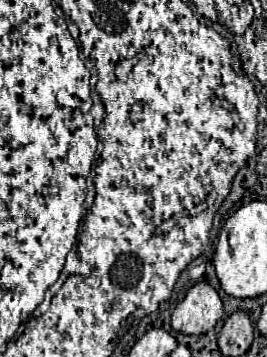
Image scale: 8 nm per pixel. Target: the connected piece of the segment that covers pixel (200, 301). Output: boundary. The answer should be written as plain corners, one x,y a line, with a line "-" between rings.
199,280
187,294
185,300
177,304
171,314
171,326
183,334
205,334
223,316
223,302
217,290

